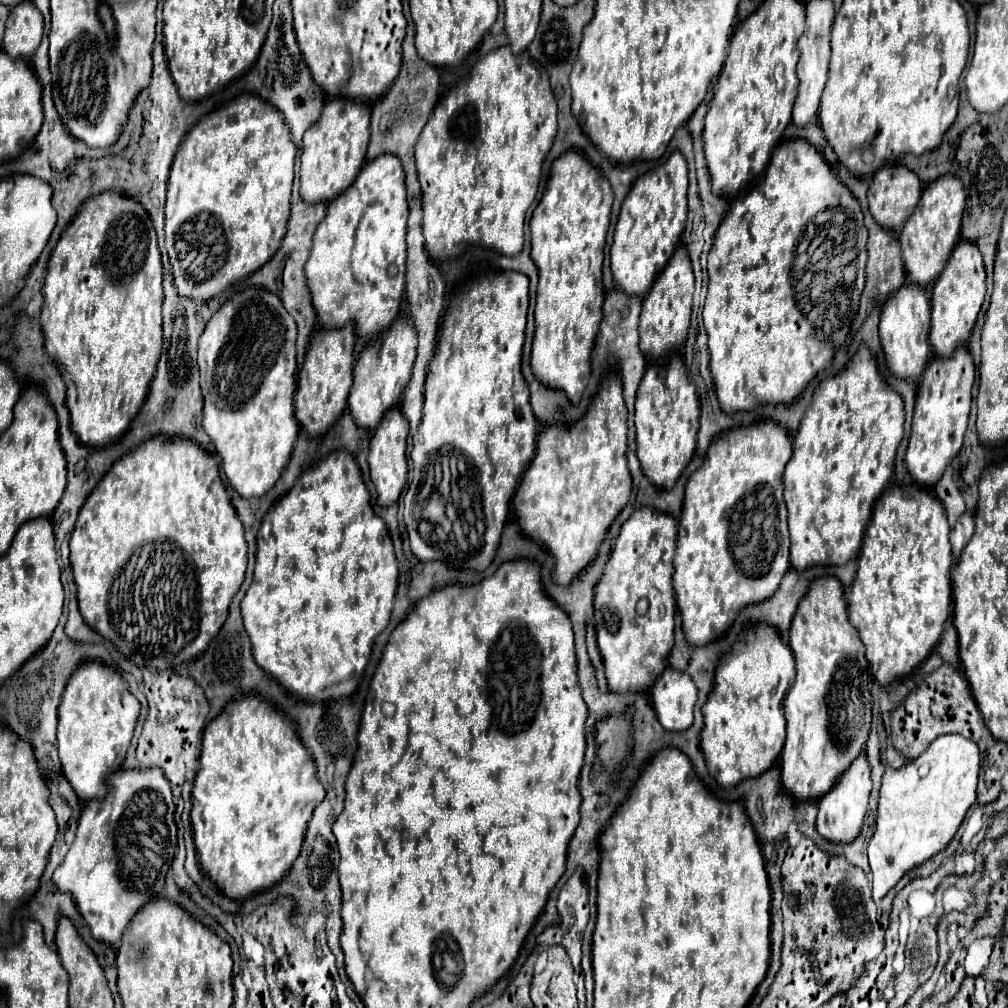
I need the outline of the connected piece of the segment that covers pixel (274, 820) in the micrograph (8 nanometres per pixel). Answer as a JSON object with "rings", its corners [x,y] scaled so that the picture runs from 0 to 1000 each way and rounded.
{"rings":[[[247,689],[227,697],[201,727],[199,763],[191,777],[191,834],[199,864],[233,894],[277,876],[297,850],[305,816],[314,797],[320,795],[322,783],[314,773],[313,757],[301,741],[293,721],[271,699],[259,691]]]}

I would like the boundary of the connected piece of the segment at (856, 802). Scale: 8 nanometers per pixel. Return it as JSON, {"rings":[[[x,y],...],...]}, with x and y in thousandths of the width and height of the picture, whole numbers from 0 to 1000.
{"rings":[[[854,747],[848,753],[848,757],[842,761],[842,765],[834,769],[834,775],[820,789],[814,791],[813,807],[809,814],[813,828],[824,836],[846,836],[852,830],[854,820],[856,820],[862,787],[864,787],[864,763],[860,757],[860,749]]]}

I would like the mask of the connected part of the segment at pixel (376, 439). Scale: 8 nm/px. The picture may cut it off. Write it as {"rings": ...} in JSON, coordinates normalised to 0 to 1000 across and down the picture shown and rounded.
{"rings":[[[392,404],[386,410],[382,410],[380,418],[376,420],[376,424],[372,426],[372,432],[368,436],[366,465],[368,465],[368,477],[372,479],[372,485],[374,485],[374,499],[378,503],[392,501],[402,479],[404,479],[404,467],[406,467],[404,465],[404,453],[402,453],[404,428],[406,428],[406,420],[402,418],[400,410]]]}

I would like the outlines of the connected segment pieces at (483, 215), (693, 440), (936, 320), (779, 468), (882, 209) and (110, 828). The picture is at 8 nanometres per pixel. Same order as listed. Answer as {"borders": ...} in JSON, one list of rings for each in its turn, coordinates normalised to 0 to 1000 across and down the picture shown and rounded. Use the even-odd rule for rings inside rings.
{"borders":[[[[495,47],[491,51],[487,51],[485,55],[481,55],[467,70],[467,74],[457,80],[453,86],[445,88],[439,92],[439,96],[436,98],[436,102],[432,104],[420,132],[418,132],[418,140],[414,140],[414,148],[412,148],[412,158],[414,158],[414,172],[416,172],[416,182],[418,182],[418,191],[420,191],[420,233],[422,233],[422,245],[424,251],[428,253],[428,257],[438,259],[438,257],[449,257],[455,255],[463,249],[463,243],[477,243],[477,245],[485,245],[491,247],[497,253],[515,253],[519,249],[519,241],[521,241],[521,229],[519,229],[519,221],[521,221],[521,211],[527,205],[527,201],[531,199],[533,188],[535,188],[535,180],[537,180],[537,166],[539,166],[539,158],[545,152],[549,138],[553,134],[553,100],[549,96],[549,90],[545,86],[545,76],[543,70],[537,68],[535,64],[531,64],[531,61],[525,55],[517,55],[517,61],[513,55],[507,53],[507,47]]],[[[674,354],[662,358],[660,364],[644,364],[640,368],[636,386],[632,388],[630,424],[632,455],[640,473],[656,485],[666,485],[689,449],[693,428],[691,386],[682,372],[680,360]]],[[[951,239],[945,247],[934,275],[926,281],[924,295],[924,342],[932,354],[943,354],[945,348],[957,342],[963,334],[973,301],[977,295],[977,263],[969,243]]],[[[755,418],[745,424],[721,428],[711,438],[707,438],[697,461],[684,473],[670,547],[672,572],[668,568],[670,594],[684,640],[699,640],[717,632],[729,618],[733,606],[741,600],[757,598],[767,592],[773,584],[777,570],[783,566],[783,531],[781,505],[777,497],[777,465],[783,459],[785,449],[787,439],[783,428],[769,418]],[[725,513],[751,513],[751,527],[747,527],[745,535],[739,539],[739,543],[735,543],[737,549],[731,555],[723,533]]],[[[878,164],[878,168],[872,168],[866,174],[866,180],[862,184],[862,209],[866,217],[872,221],[872,225],[890,229],[904,215],[914,191],[916,191],[916,182],[906,170],[902,170],[896,164]]],[[[118,763],[116,767],[108,769],[104,793],[84,797],[82,807],[78,811],[74,834],[66,844],[63,856],[53,866],[53,874],[59,882],[66,884],[72,890],[96,934],[116,938],[130,910],[144,896],[158,892],[162,888],[164,866],[170,860],[170,854],[176,844],[176,820],[172,809],[174,797],[170,789],[170,779],[160,767],[160,763]]]]}

